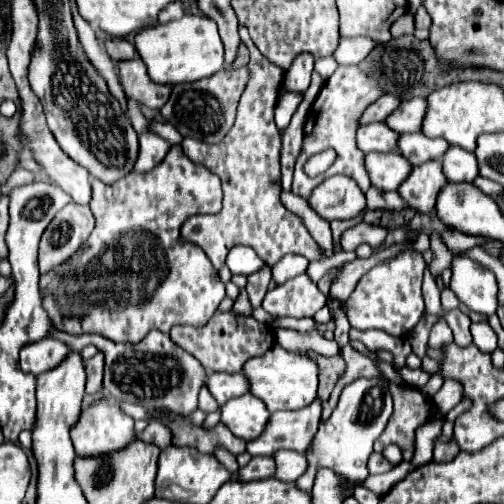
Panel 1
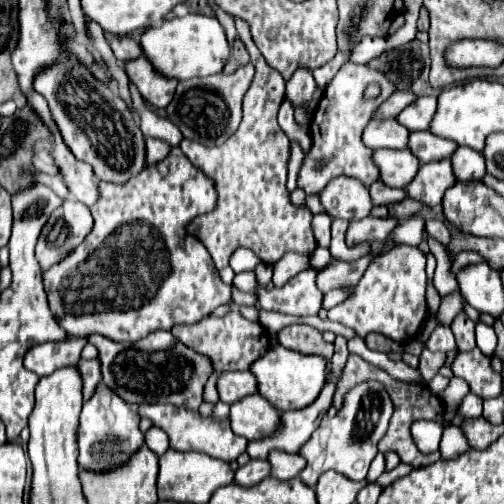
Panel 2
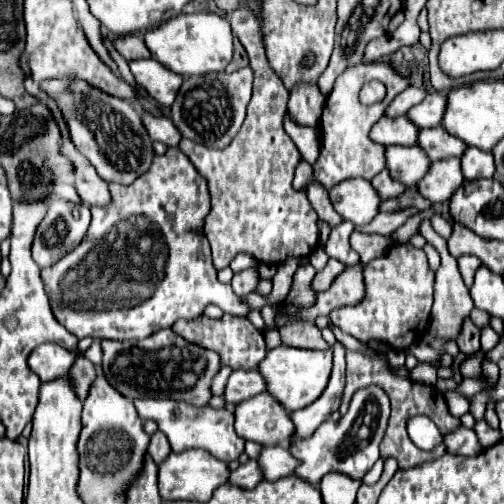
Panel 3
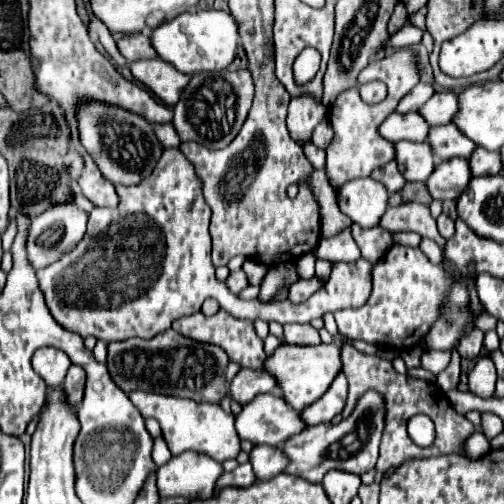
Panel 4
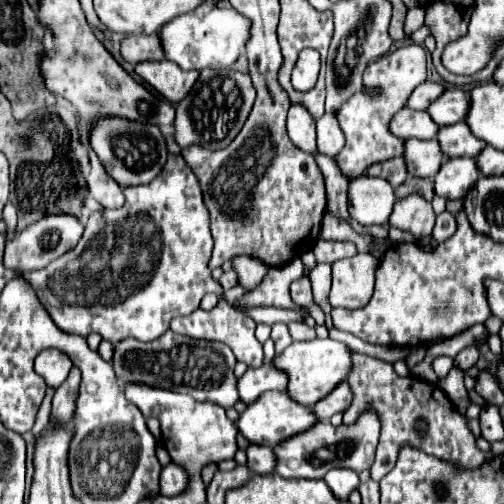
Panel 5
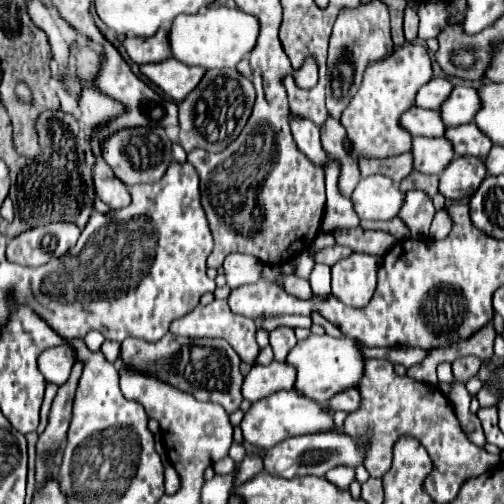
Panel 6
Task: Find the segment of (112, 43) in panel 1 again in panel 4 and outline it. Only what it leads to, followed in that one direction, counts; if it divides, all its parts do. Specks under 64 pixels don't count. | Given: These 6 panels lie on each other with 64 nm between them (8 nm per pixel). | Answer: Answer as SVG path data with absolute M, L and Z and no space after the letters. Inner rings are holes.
M130 34L118 40L118 50L126 58L128 64L142 58L156 58L156 50L152 48L150 34Z

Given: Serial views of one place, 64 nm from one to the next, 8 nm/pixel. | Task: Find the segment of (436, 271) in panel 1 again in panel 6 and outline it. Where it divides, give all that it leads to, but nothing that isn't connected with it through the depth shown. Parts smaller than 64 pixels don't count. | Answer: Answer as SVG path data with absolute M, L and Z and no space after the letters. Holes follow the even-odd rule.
M438 210L436 216L434 216L434 220L432 220L432 226L430 226L430 238L442 240L442 238L448 236L450 228L452 228L450 216L446 214L446 210Z

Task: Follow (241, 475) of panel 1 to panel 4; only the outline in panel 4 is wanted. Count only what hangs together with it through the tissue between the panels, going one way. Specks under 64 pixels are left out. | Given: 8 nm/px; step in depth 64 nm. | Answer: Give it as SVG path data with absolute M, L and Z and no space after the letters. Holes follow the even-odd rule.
M242 464L232 472L224 472L220 476L220 480L216 480L214 494L220 492L220 488L224 488L224 486L242 486L242 488L250 486L250 484L254 484L254 480L256 480L256 476L252 472L252 466L250 464Z

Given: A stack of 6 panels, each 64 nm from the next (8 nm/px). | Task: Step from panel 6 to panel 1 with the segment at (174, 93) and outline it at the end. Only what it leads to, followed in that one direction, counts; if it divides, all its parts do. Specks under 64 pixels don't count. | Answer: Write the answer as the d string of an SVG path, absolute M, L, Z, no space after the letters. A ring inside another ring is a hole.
M140 58L124 60L116 68L126 96L134 98L138 104L148 108L162 108L168 102L172 88L168 88L168 84L152 84L152 80L148 80L148 70Z

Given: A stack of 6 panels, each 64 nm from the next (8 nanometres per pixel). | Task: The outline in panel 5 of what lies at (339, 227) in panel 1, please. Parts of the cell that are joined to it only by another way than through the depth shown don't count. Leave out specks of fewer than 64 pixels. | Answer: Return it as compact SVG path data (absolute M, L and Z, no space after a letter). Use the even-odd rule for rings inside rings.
M318 240L314 246L314 254L316 254L316 262L336 262L342 258L350 258L356 254L356 246L352 242L326 242L326 240Z

